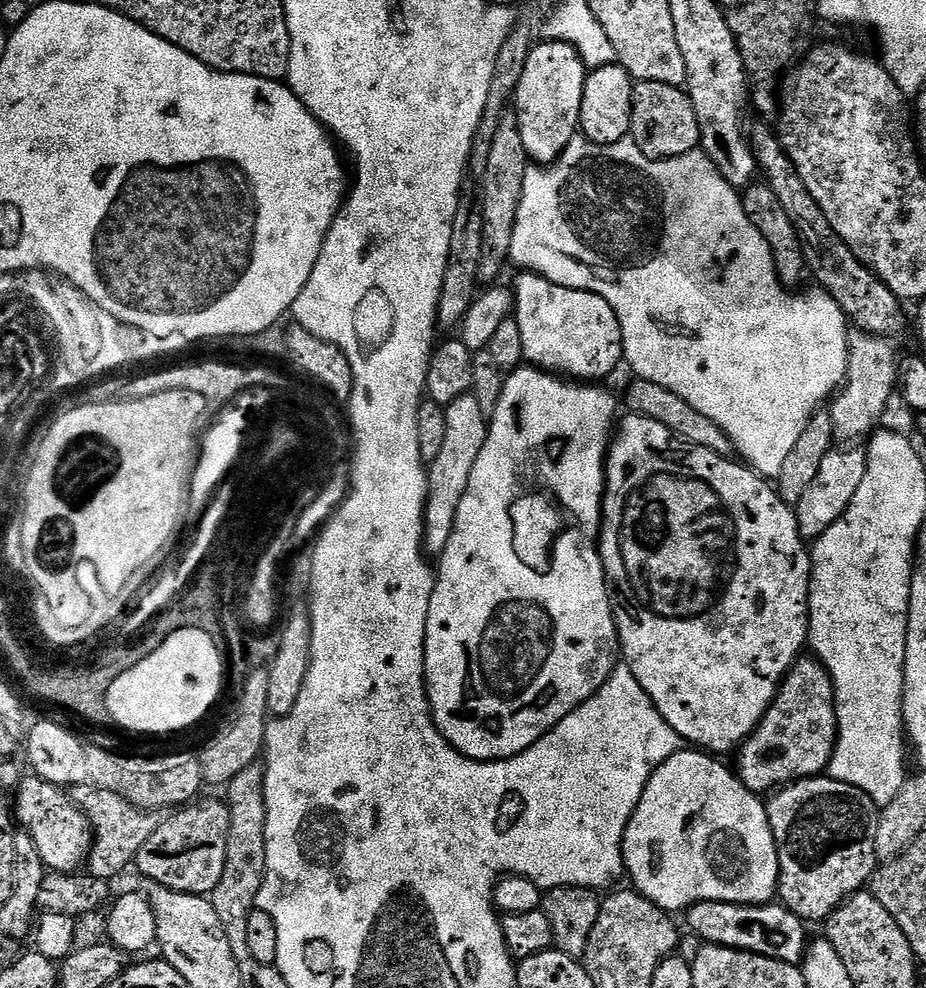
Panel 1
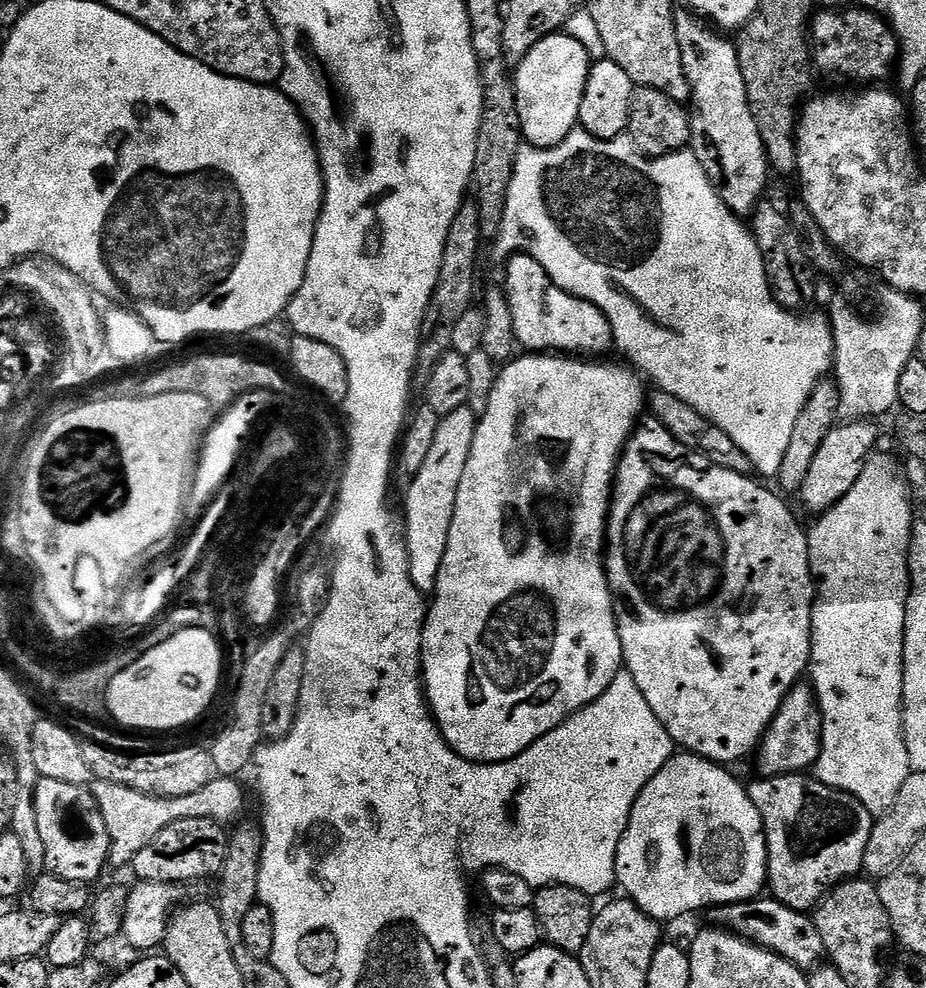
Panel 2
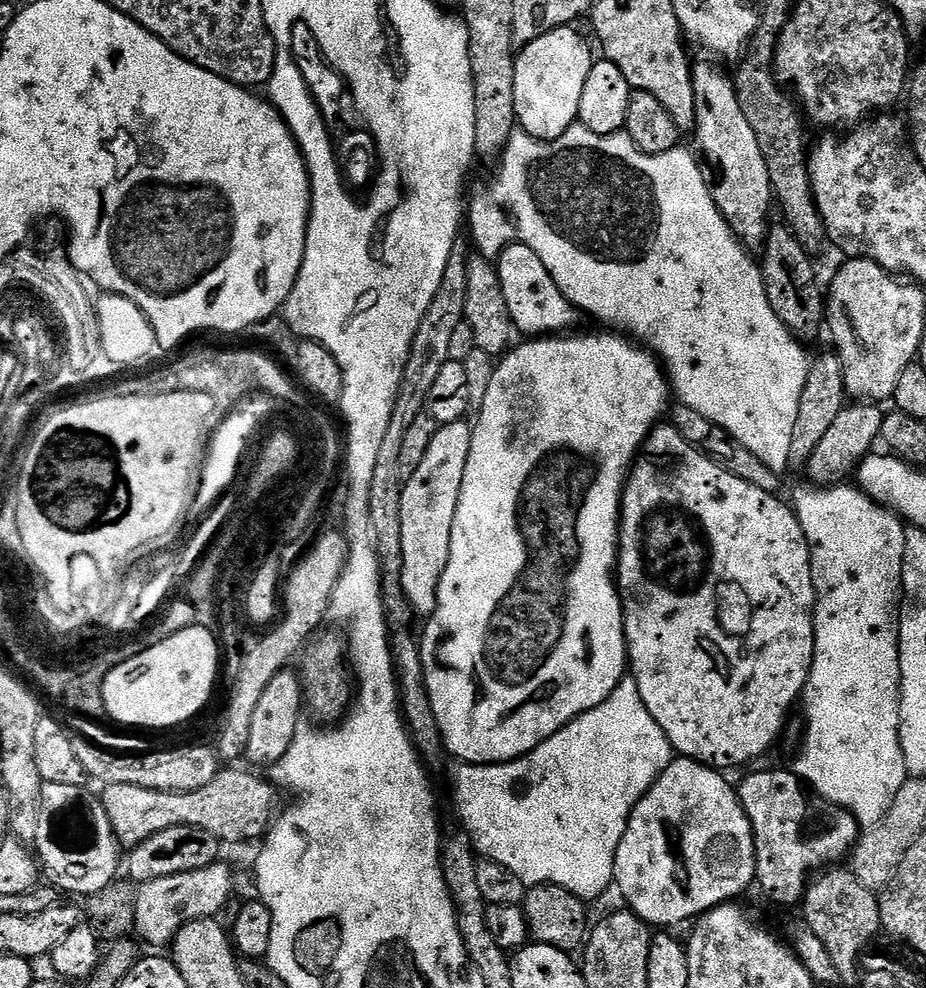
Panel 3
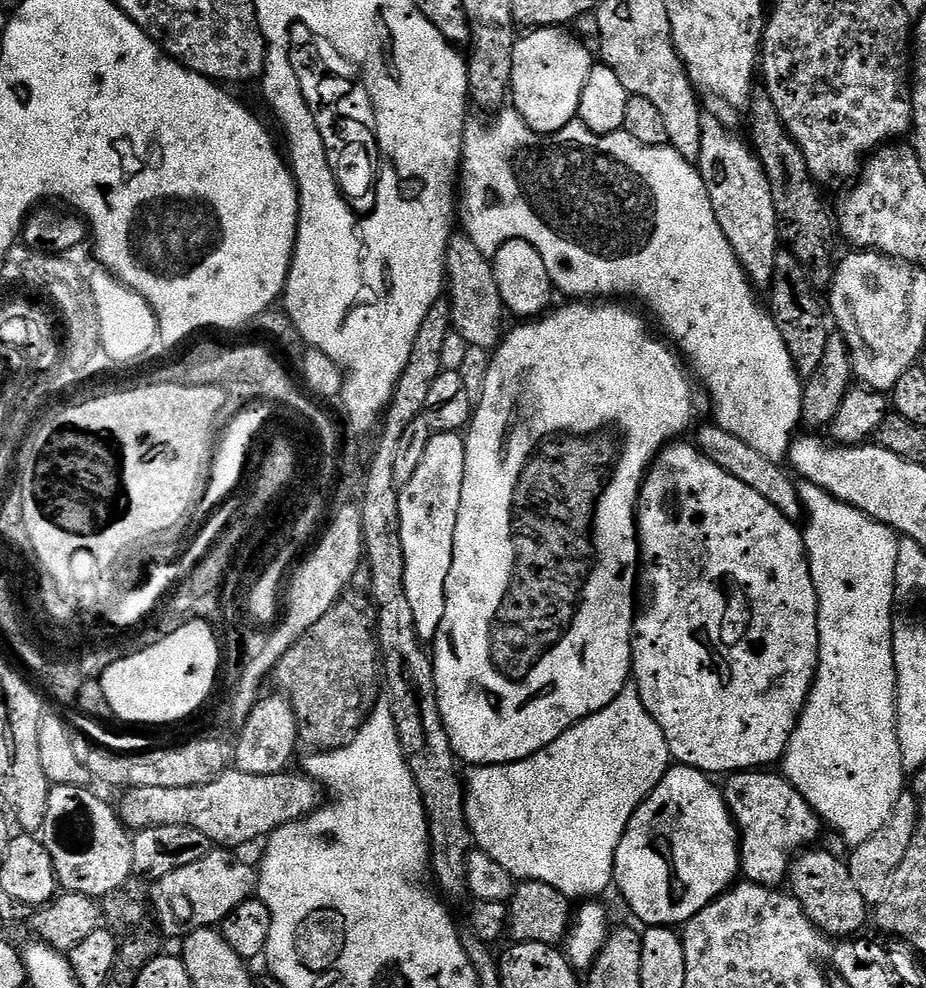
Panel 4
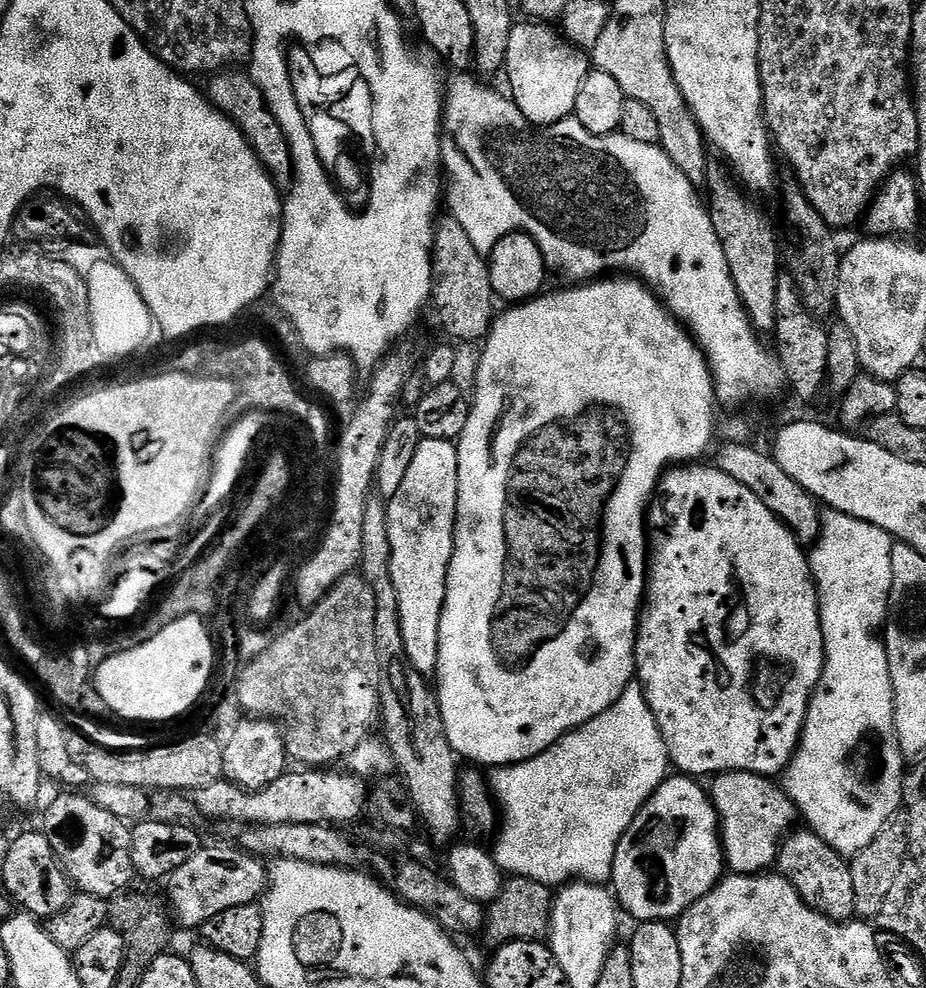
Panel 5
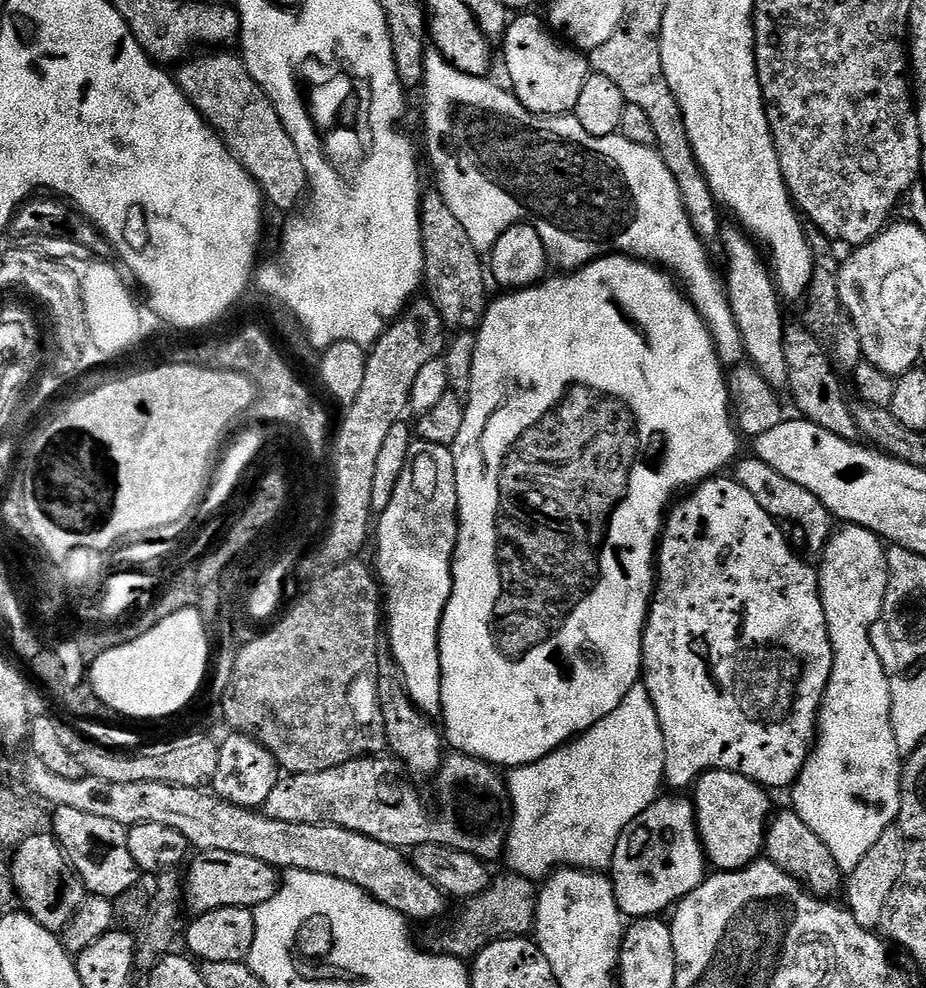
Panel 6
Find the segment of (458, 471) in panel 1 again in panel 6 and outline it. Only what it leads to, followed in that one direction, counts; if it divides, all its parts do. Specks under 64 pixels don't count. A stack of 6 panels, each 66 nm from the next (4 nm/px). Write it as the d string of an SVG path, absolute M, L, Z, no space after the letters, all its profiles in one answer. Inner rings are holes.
M421 443L402 470L402 478L398 478L398 486L394 486L394 498L390 498L390 506L386 506L386 510L379 513L378 523L374 528L374 572L386 605L386 644L400 667L400 678L404 682L404 689L408 691L408 697L429 718L441 715L440 623L452 593L452 559L456 556L459 515L454 454L451 448Z

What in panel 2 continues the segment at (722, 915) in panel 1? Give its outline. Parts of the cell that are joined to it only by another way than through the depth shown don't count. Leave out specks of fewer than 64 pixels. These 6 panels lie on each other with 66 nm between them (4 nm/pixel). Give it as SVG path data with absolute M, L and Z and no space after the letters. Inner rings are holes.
M764 896L736 904L721 904L711 909L708 916L713 925L778 954L800 971L813 971L825 959L825 946L812 918L807 913L782 906L771 897Z

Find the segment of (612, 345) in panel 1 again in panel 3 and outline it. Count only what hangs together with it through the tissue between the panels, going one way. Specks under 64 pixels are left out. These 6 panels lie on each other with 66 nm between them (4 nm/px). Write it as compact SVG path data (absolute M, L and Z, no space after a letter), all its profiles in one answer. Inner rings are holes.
M510 244L500 253L495 265L500 275L503 297L506 298L507 309L510 310L513 329L517 333L525 332L528 338L543 338L549 334L564 334L578 317L578 310L558 290L554 278L550 278L550 270L542 266L542 258L530 250L525 244Z

